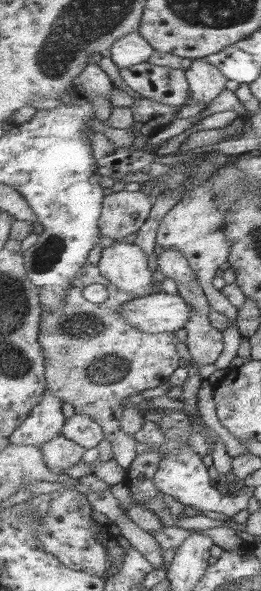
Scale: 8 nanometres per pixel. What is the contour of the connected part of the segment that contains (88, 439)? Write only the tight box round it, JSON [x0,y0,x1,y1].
[62,413,106,449]

